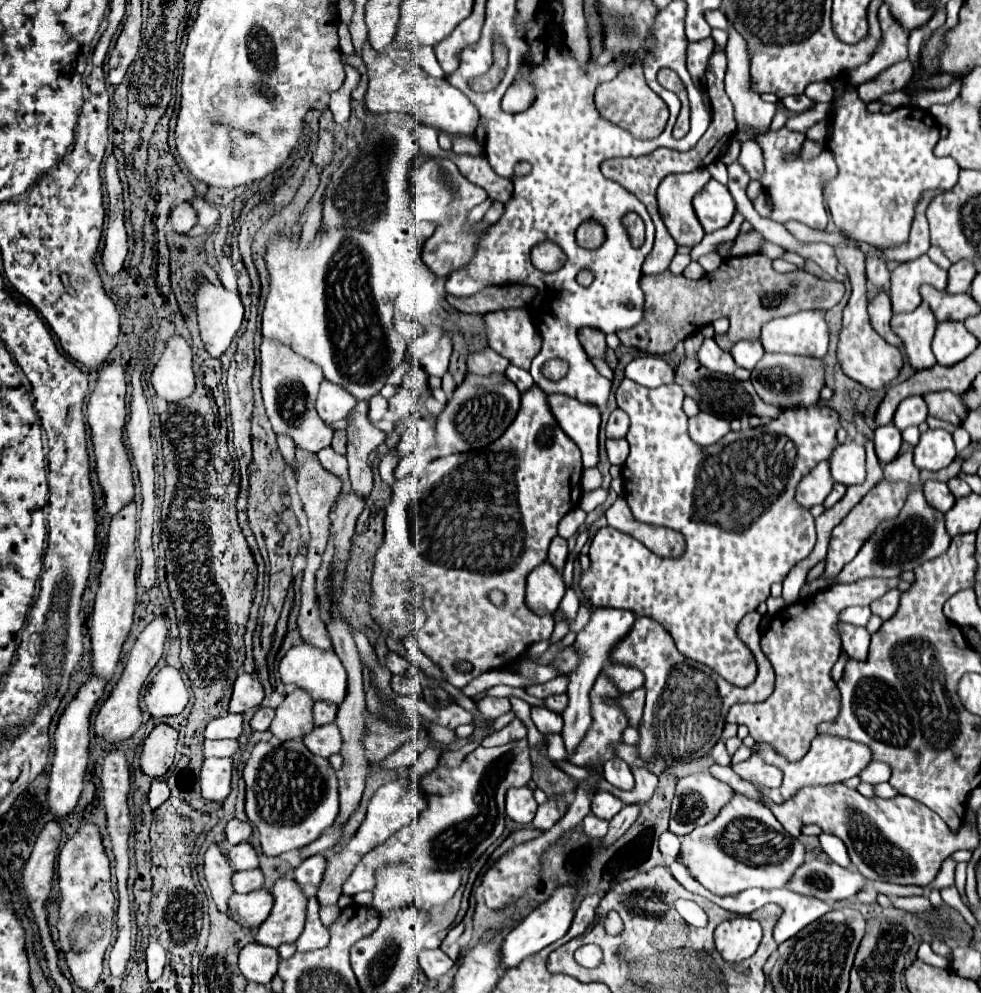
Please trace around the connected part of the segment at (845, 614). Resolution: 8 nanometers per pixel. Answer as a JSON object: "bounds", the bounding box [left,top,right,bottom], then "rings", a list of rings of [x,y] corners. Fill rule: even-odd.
{"bounds":[840,607,870,625],"rings":[[[846,607],[842,613],[840,613],[840,621],[844,623],[852,623],[852,625],[866,625],[868,619],[870,619],[870,609],[868,607]]]}

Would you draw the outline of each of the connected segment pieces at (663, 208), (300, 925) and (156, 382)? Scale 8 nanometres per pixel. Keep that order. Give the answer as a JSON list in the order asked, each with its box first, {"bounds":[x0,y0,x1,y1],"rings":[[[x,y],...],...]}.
[{"bounds":[656,169,710,247],"rings":[[[696,169],[692,173],[670,173],[666,175],[666,179],[662,179],[662,183],[658,185],[656,191],[656,199],[658,199],[658,211],[660,217],[668,229],[668,233],[674,237],[674,241],[678,245],[686,245],[686,247],[694,247],[700,243],[700,239],[704,237],[704,229],[694,213],[692,207],[692,197],[702,191],[702,187],[710,181],[710,173],[706,169]]]},{"bounds":[256,877,306,947],"rings":[[[282,877],[274,889],[274,907],[268,919],[258,927],[256,943],[278,947],[282,943],[296,943],[304,929],[306,895],[290,877]]]},{"bounds":[150,335,194,403],"rings":[[[174,335],[166,341],[164,353],[154,365],[150,383],[156,389],[156,393],[170,403],[178,403],[192,395],[194,391],[192,351],[184,337]]]}]

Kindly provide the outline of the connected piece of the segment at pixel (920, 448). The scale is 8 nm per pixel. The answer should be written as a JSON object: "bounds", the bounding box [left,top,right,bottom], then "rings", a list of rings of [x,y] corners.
{"bounds":[912,429,956,471],"rings":[[[928,429],[926,433],[922,433],[912,453],[916,467],[928,471],[944,469],[956,459],[956,447],[952,435],[944,429]]]}

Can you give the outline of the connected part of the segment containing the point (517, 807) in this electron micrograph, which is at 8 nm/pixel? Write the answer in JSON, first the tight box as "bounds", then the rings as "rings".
{"bounds":[506,787,538,825],"rings":[[[528,787],[510,789],[506,793],[506,815],[520,825],[532,823],[532,819],[536,815],[536,807],[538,807],[538,803],[534,801],[532,791]]]}

